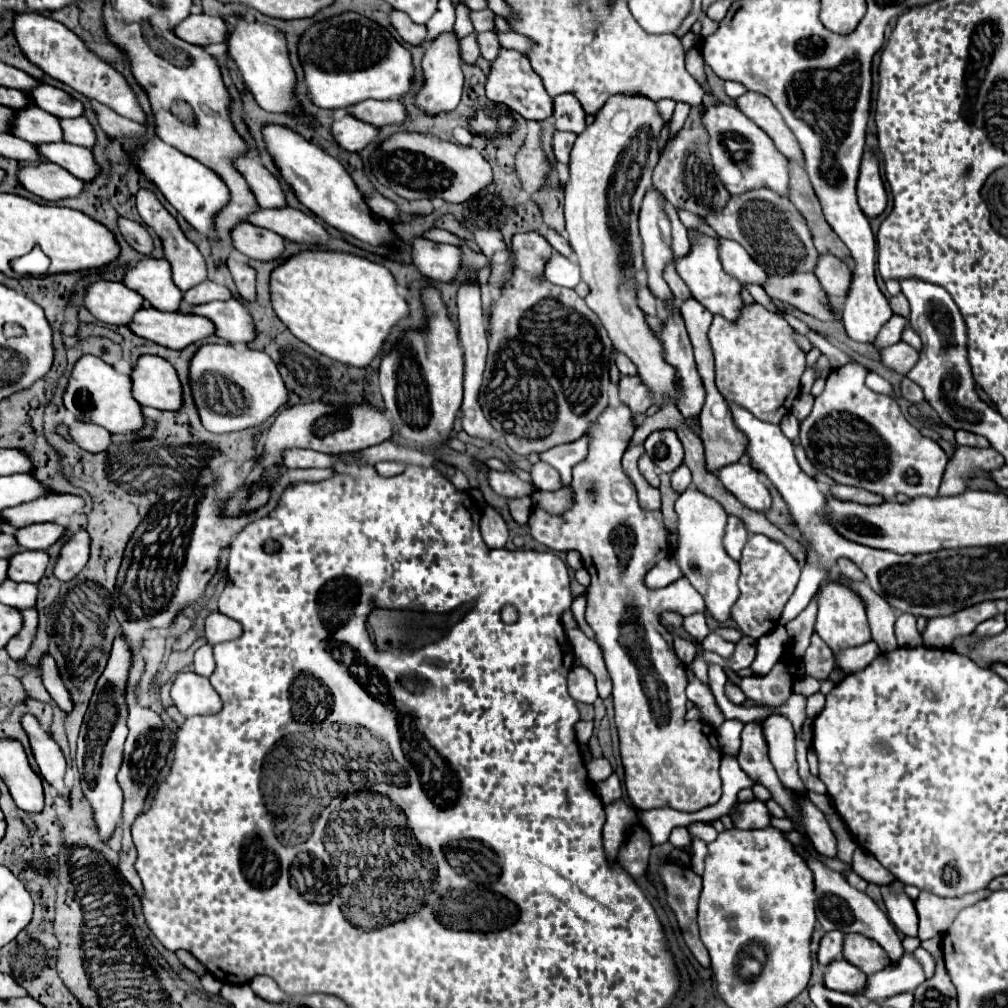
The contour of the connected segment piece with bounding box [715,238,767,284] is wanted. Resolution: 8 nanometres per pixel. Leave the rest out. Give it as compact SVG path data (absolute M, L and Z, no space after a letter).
M715 238L715 240L719 244L719 260L729 274L739 278L739 282L743 284L745 282L763 284L767 274L763 272L763 268L759 268L759 264L755 264L755 260L751 260L751 256L743 250L741 244L727 238Z

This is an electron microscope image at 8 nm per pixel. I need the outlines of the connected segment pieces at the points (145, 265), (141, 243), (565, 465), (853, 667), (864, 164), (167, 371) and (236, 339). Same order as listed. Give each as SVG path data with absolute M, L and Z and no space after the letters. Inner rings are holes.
M143 258L123 274L123 284L141 294L153 308L173 312L181 304L183 292L171 280L171 266L165 258Z
M121 216L117 218L117 224L119 224L121 236L125 238L127 244L131 244L131 248L135 248L141 254L149 254L153 250L153 240L151 240L145 226L141 226L139 222L121 218Z
M587 436L571 442L571 444L561 444L561 446L555 446L543 454L539 454L539 458L553 466L559 476L561 476L561 486L567 486L571 484L571 470L575 464L579 464L583 458L587 456Z
M867 642L865 646L855 646L855 648L849 648L845 652L835 654L835 664L845 674L853 674L853 672L865 668L879 654L881 654L879 646L875 642Z
M865 150L861 160L861 174L857 180L859 206L867 218L883 214L887 208L887 192L879 174L879 160L871 150Z
M141 356L131 372L131 392L141 406L157 410L181 408L181 384L175 368L159 356Z
M233 298L201 306L183 304L179 312L207 316L215 324L215 334L231 344L247 344L255 338L255 326L251 326L251 316L247 316L247 310Z

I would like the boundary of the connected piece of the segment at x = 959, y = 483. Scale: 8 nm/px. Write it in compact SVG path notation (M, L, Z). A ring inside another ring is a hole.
M957 446L953 460L947 464L939 496L959 496L967 488L967 476L973 472L997 470L1005 464L1003 456L995 448L969 448Z

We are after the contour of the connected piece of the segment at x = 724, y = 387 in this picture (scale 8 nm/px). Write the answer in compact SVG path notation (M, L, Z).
M761 304L745 306L739 324L727 324L727 320L715 316L709 328L709 344L715 356L715 374L717 374L717 388L725 400L731 400L743 408L747 408L753 416L763 422L779 424L783 416L789 414L795 396L799 394L799 374L806 368L806 354L797 346L794 329L777 314L765 310Z

